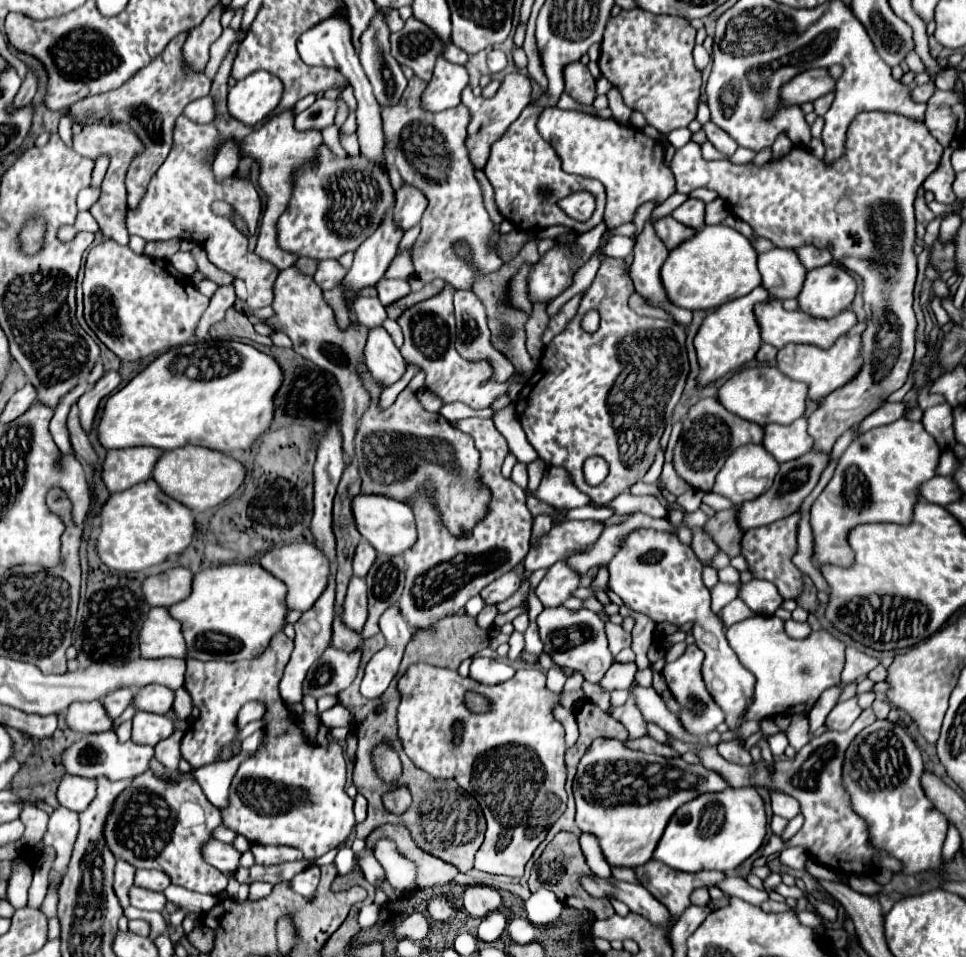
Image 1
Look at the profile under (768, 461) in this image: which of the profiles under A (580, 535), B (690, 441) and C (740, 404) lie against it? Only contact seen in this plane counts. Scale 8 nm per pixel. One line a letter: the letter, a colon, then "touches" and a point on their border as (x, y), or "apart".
A: apart
B: touches (729, 456)
C: apart

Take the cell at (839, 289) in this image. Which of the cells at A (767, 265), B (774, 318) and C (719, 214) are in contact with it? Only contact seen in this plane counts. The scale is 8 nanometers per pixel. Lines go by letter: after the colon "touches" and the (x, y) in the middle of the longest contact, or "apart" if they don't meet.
A: touches (803, 284)
B: touches (822, 317)
C: apart

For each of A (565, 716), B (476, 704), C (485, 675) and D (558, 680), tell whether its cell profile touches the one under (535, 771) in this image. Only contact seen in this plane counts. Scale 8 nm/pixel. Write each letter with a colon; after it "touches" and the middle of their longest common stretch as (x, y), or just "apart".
A: touches (560, 724)
B: touches (479, 695)
C: touches (493, 684)
D: touches (547, 686)

